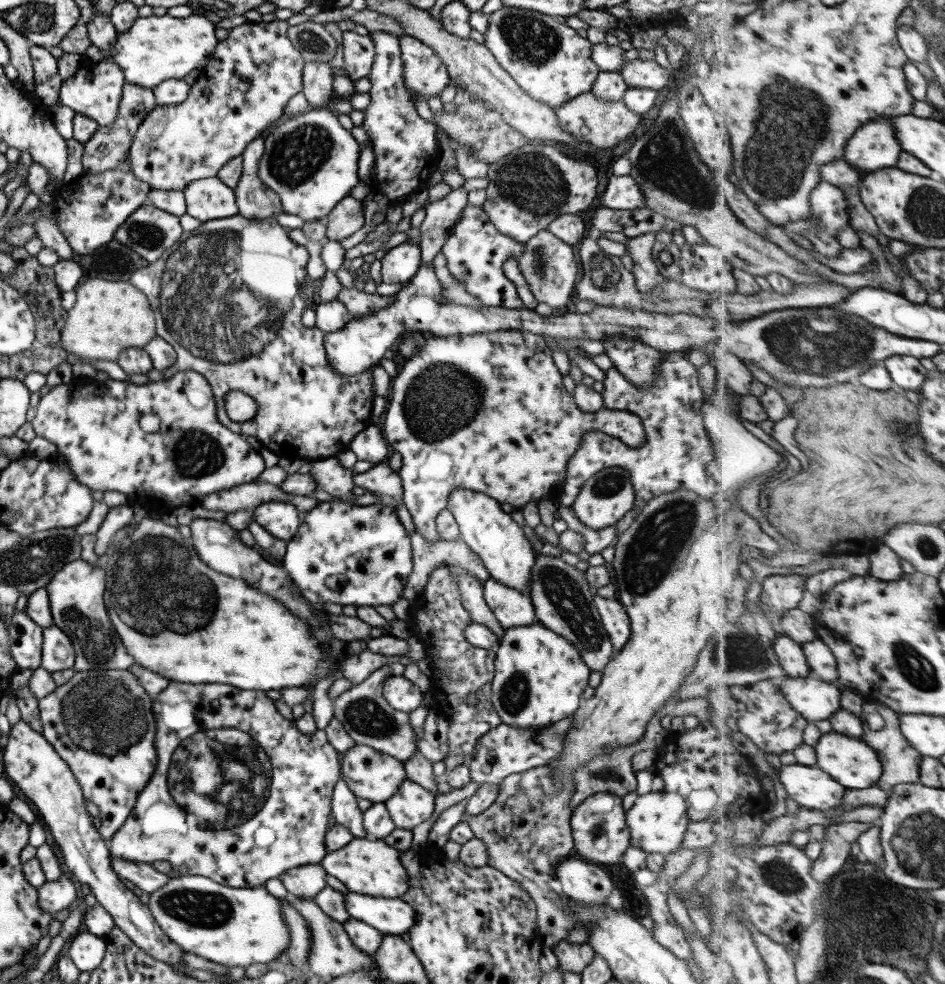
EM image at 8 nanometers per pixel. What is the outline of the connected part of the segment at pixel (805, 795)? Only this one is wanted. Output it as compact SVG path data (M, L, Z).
M781 766L780 783L800 807L832 811L844 804L847 788L818 766Z

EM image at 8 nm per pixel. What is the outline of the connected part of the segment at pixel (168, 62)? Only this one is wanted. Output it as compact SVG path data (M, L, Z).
M165 13L162 16L137 17L133 20L133 24L127 31L116 33L115 43L105 51L97 46L88 46L83 52L83 59L93 62L112 63L115 67L121 69L124 74L124 82L129 84L137 84L141 88L152 90L161 80L182 79L185 74L189 74L191 70L197 69L198 64L207 61L211 57L217 44L215 38L215 24L209 21L201 14L191 14L185 18L173 18Z

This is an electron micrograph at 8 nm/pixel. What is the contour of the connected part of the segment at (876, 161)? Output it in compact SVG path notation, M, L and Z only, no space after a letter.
M893 117L871 120L854 132L845 147L844 159L865 174L884 168L897 167L904 149L897 140Z

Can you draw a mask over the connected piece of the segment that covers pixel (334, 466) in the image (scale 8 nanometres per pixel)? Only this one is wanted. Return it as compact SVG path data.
M335 456L310 461L309 474L315 490L327 492L332 497L344 498L353 488L351 469L343 468Z

